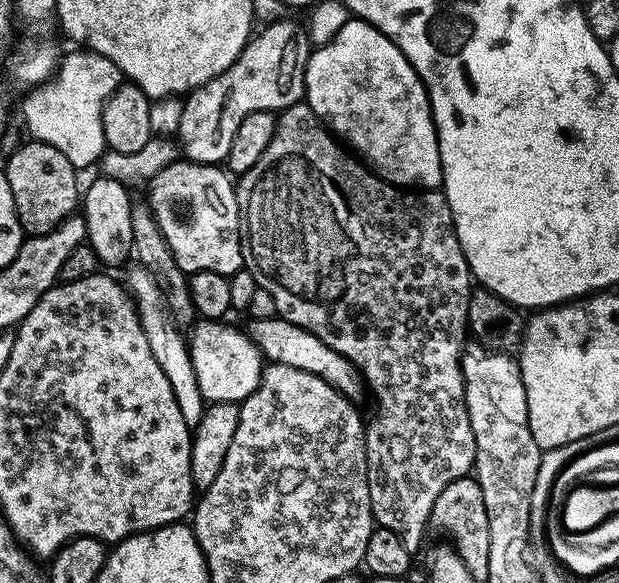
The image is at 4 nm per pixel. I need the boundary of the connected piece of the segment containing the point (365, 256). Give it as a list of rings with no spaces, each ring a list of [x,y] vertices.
[[[301,102],[279,113],[276,133],[274,138],[270,138],[270,146],[266,146],[258,162],[254,162],[254,166],[250,166],[250,170],[239,177],[236,200],[240,203],[244,268],[254,278],[256,287],[266,290],[270,298],[274,298],[274,306],[281,320],[294,322],[294,326],[322,338],[326,346],[338,350],[338,354],[345,356],[356,367],[370,392],[376,395],[376,408],[380,411],[380,416],[367,421],[364,434],[364,442],[368,449],[368,485],[372,519],[379,527],[392,530],[411,554],[418,553],[420,543],[424,540],[424,531],[430,528],[434,502],[438,502],[438,494],[442,494],[442,490],[446,490],[450,482],[465,479],[473,471],[476,463],[476,439],[474,430],[470,430],[470,414],[464,401],[464,379],[460,365],[460,356],[466,347],[468,307],[474,277],[458,242],[447,198],[440,190],[405,190],[386,183],[320,123],[311,106]]]

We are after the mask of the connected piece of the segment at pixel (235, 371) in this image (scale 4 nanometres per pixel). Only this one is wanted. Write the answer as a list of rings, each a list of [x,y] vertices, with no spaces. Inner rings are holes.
[[[203,318],[195,321],[188,340],[188,353],[198,378],[198,390],[205,401],[214,404],[236,404],[243,402],[254,390],[260,387],[260,375],[263,374],[266,361],[256,349],[256,344],[247,331],[227,328],[227,323]]]

